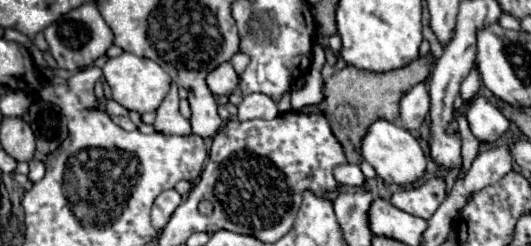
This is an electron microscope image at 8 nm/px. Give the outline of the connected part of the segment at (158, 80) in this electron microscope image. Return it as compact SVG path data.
M122 52L118 58L110 58L104 68L104 78L112 88L112 100L116 100L126 110L136 110L140 114L144 112L156 112L156 108L162 104L164 96L168 94L168 88L172 84L172 78L152 60L134 56L130 52Z

